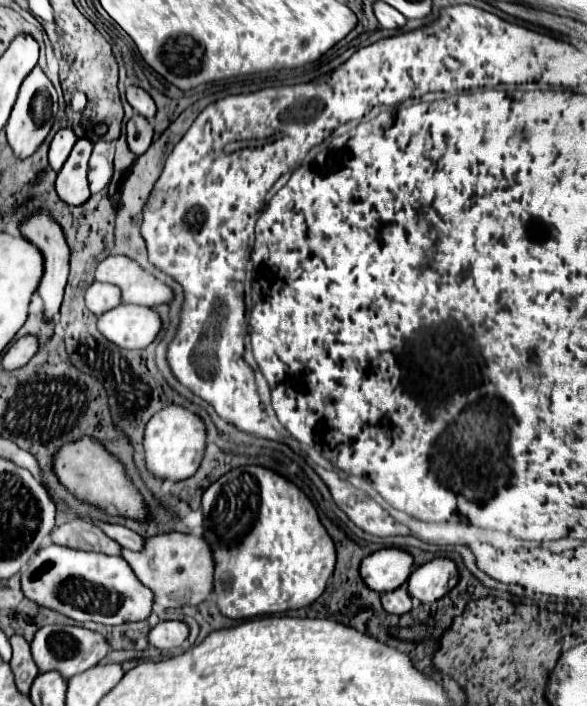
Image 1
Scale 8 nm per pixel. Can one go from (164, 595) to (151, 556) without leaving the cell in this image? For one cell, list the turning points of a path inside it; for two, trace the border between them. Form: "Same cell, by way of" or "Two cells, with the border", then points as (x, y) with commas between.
Same cell, by way of (148, 576)

